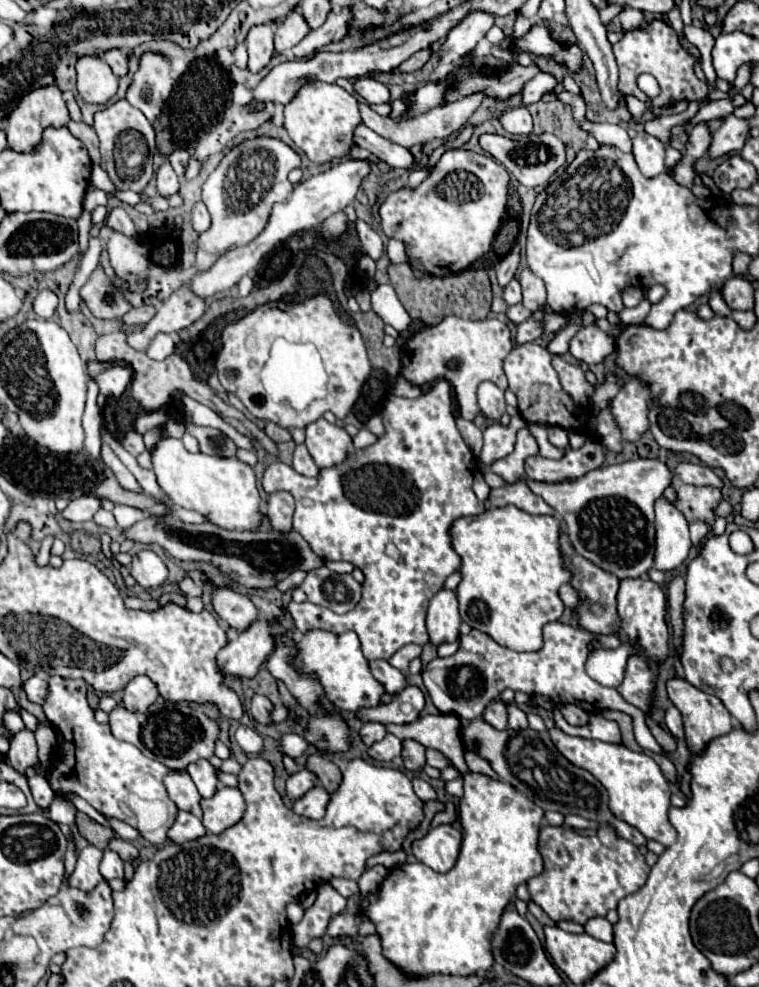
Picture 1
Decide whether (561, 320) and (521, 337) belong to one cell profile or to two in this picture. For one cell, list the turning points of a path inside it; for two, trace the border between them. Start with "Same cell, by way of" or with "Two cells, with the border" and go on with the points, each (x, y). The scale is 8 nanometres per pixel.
Two cells, with the border (544, 338), (542, 318), (543, 312), (546, 309)

